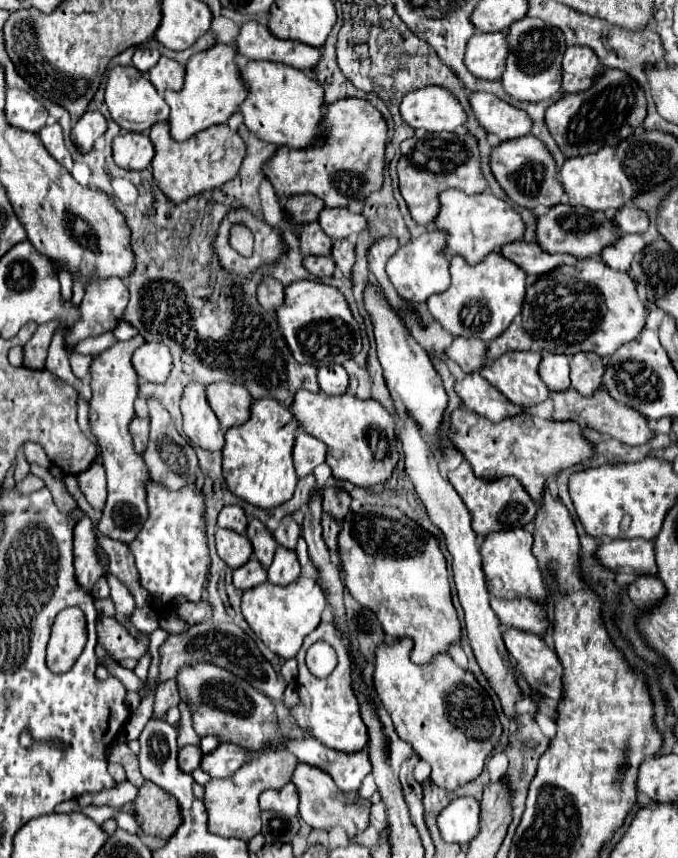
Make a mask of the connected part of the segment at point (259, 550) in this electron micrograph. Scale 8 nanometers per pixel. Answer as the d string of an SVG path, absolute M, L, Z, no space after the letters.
M250 520L248 524L248 532L246 532L248 540L252 542L254 546L254 554L256 558L262 562L264 568L268 568L272 564L272 558L274 558L274 552L278 548L278 542L274 542L274 536L266 530L266 526L260 522L260 520Z

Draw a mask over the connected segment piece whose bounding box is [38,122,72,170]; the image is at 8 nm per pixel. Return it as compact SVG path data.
M50 122L48 126L44 126L44 128L38 132L38 138L40 138L42 144L46 146L46 150L48 150L66 170L72 170L72 158L70 158L70 152L66 150L66 146L64 146L60 124Z

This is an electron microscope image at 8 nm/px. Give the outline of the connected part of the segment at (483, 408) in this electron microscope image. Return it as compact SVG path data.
M480 372L466 374L454 384L454 390L466 410L482 414L492 422L500 422L502 418L522 412L512 402L506 402L506 398L502 398L502 394L498 394L498 390L494 390L494 386L480 376Z

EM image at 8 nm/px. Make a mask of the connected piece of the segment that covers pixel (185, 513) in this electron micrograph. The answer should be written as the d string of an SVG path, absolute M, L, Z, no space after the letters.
M148 480L146 502L148 520L128 546L134 556L141 585L154 600L162 600L162 604L154 606L154 610L168 610L178 596L184 596L188 602L200 602L210 574L208 538L204 530L206 502L202 488L188 484L180 490L170 490L154 480Z

